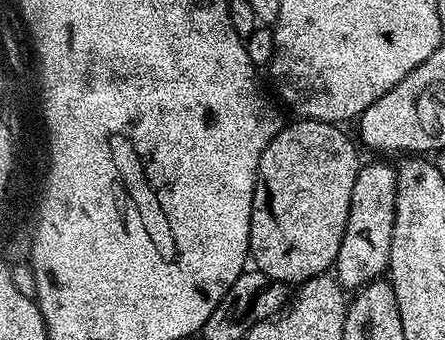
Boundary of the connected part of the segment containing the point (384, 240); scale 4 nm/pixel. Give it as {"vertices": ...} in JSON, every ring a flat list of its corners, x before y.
{"vertices":[[371,163,360,166,359,179,353,181,349,221,345,225,345,237,335,258,333,274,344,289,358,289,380,278,387,271,391,259,391,234,395,224,395,176,394,166,387,163]]}

